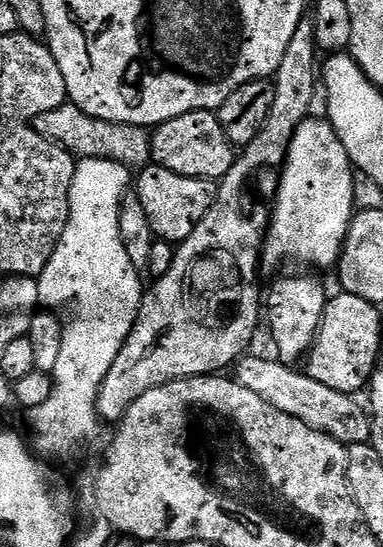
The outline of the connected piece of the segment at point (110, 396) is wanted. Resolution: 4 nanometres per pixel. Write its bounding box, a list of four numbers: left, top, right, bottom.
[96,18,321,422]

